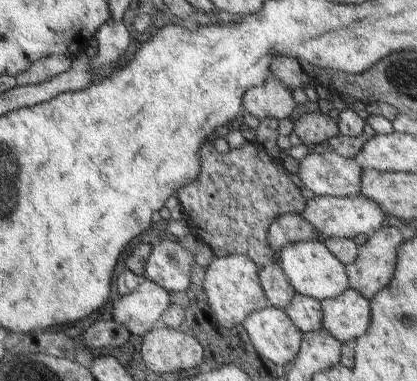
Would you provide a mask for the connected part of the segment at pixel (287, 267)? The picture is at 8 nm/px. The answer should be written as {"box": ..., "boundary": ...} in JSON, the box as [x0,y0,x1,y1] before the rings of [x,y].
{"box":[278,239,349,302],"boundary":[[[311,239],[309,241],[288,244],[285,248],[281,249],[278,263],[280,264],[283,273],[286,275],[286,278],[289,280],[291,287],[295,292],[302,296],[307,296],[322,302],[327,298],[337,298],[348,289],[349,280],[346,276],[345,266],[340,261],[337,261],[337,259],[327,251],[325,244],[319,241],[319,239]]]}

